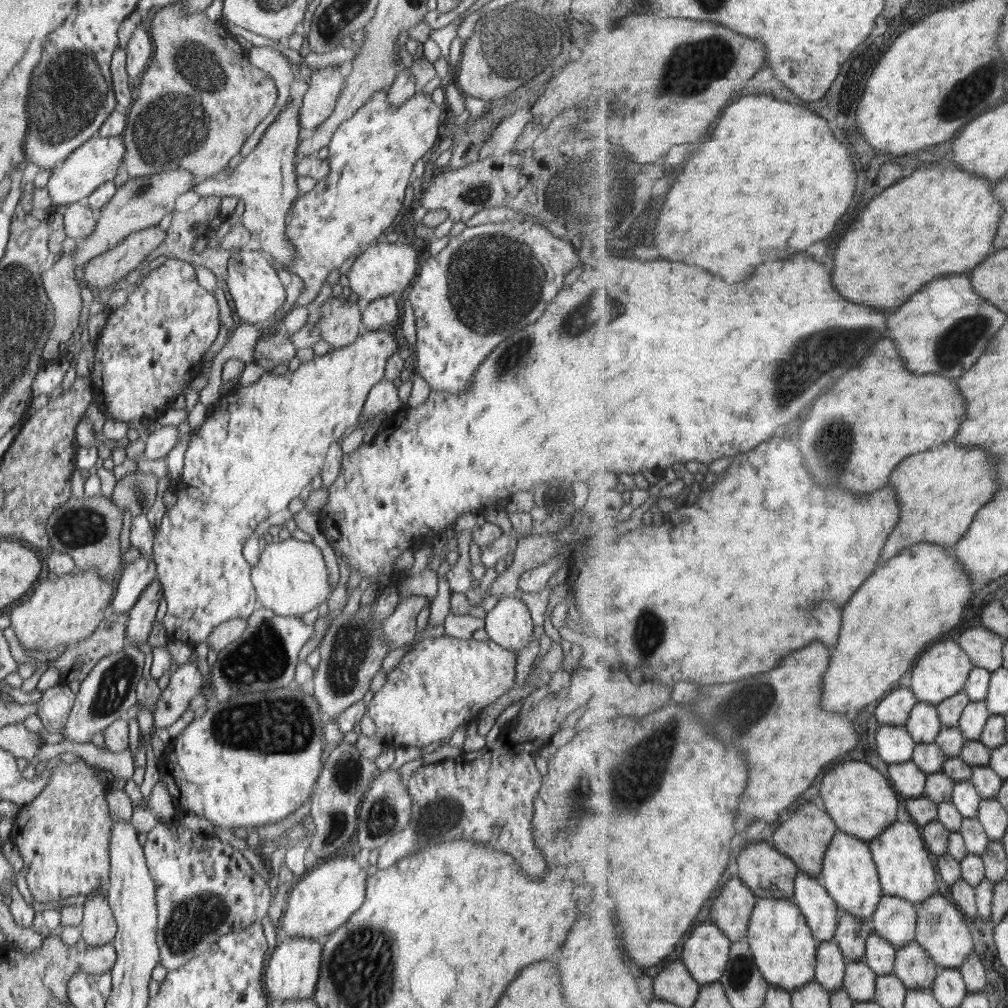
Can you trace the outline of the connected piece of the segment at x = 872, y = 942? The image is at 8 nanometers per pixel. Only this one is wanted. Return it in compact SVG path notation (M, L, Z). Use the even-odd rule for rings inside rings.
M874 932L868 939L868 950L860 960L872 966L878 974L889 975L896 970L899 949L900 946Z

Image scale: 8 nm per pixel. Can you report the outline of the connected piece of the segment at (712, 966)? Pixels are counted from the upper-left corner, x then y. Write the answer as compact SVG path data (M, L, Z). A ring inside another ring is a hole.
M716 923L704 924L684 942L680 959L690 967L692 974L704 985L722 981L735 944L726 931Z

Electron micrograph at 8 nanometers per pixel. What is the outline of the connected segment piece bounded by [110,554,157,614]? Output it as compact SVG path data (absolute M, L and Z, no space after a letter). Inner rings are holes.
M142 554L132 564L124 564L120 578L116 580L110 613L127 614L139 601L144 589L156 578L155 561Z

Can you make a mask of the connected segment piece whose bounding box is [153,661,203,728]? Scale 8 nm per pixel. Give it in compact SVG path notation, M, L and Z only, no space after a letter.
M188 661L172 673L170 682L154 705L155 728L171 726L184 714L184 711L190 708L189 702L203 686L203 675L198 671L197 665L197 662Z

